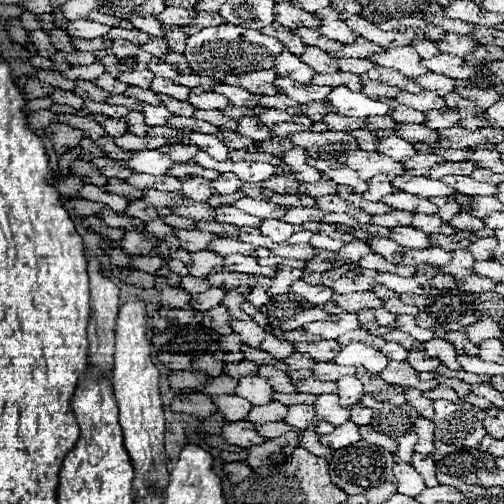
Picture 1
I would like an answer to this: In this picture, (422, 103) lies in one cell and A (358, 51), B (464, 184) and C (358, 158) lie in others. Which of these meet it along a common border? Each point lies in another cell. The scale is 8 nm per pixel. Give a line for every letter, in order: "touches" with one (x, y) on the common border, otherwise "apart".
A: apart
B: apart
C: apart

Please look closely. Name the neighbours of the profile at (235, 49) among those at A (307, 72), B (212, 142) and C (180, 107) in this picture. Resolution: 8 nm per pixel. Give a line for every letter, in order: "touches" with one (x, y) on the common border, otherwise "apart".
A: touches (277, 56)
B: apart
C: apart

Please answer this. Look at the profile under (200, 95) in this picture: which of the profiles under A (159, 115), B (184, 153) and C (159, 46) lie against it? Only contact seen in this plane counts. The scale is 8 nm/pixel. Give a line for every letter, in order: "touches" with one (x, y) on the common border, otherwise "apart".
A: apart
B: apart
C: apart

